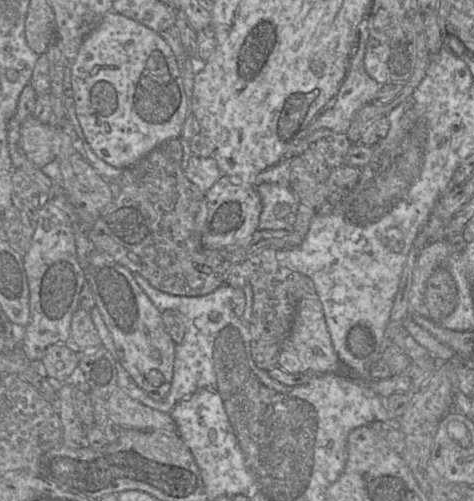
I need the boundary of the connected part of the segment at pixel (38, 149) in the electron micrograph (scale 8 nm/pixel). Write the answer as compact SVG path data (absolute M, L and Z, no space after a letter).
M34 115L26 118L20 126L20 147L37 168L42 169L55 158L53 151L55 127L40 122Z

